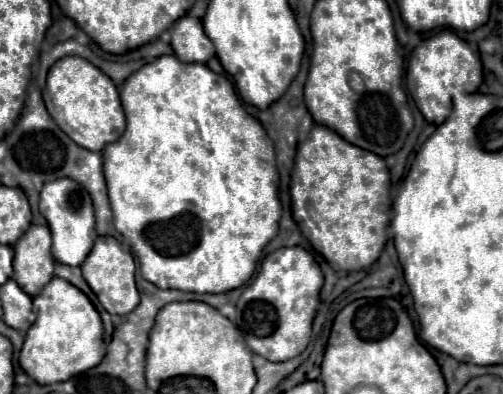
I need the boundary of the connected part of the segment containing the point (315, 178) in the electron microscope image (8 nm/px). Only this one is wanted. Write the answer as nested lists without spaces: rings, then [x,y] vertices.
[[[315,124],[297,148],[295,168],[291,172],[291,200],[293,220],[301,234],[333,270],[363,270],[379,258],[387,240],[385,234],[391,212],[389,172],[381,156],[345,142],[327,126]]]

